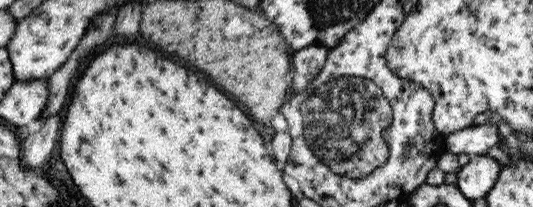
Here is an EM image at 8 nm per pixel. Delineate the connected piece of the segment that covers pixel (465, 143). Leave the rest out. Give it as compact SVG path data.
M496 123L472 125L466 129L451 133L445 137L445 151L452 154L465 153L477 156L487 153L494 146L499 146L502 138L499 137Z

